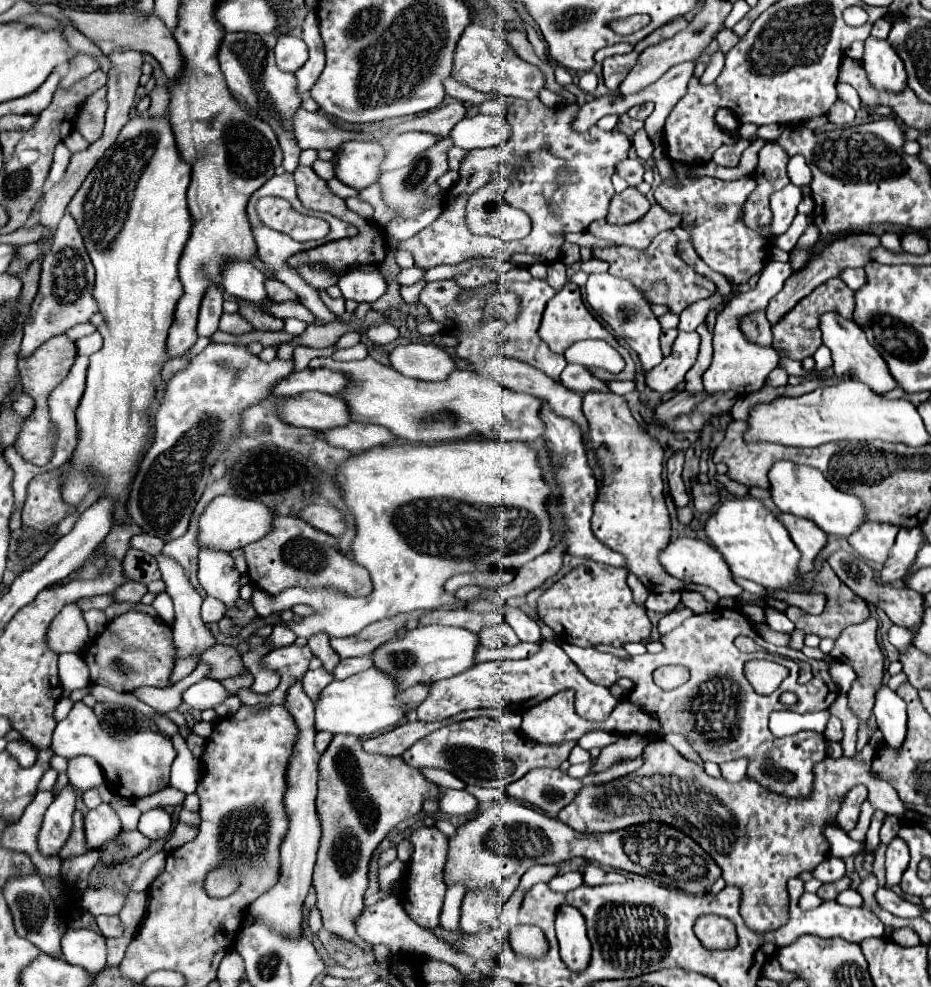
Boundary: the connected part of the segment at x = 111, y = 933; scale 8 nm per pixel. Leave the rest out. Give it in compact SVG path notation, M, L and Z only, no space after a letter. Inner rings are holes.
M97 916L97 926L105 938L117 938L123 934L123 924L119 916Z

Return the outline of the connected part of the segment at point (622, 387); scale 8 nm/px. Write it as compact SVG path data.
M615 380L615 382L611 382L609 386L611 386L611 390L613 390L615 394L621 394L621 396L625 396L625 394L629 394L629 392L633 392L633 390L637 390L635 380L631 380L631 382L621 382L621 380Z

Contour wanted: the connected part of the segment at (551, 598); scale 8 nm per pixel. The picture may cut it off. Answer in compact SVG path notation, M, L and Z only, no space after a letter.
M593 560L583 562L567 576L557 580L537 602L539 618L563 640L575 646L609 644L623 646L625 642L639 642L649 636L651 622L645 608L633 602L627 586L627 568L599 564Z

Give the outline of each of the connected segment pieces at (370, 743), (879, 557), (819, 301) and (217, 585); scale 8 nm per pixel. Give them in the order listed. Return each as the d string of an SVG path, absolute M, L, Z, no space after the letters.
M405 722L385 734L367 738L363 742L363 748L371 754L383 754L383 756L401 756L405 750L409 750L417 740L429 736L439 726L445 726L447 722Z
M867 522L847 540L865 560L875 562L875 564L885 564L889 560L891 546L895 544L897 530L899 530L899 526L895 526L895 524Z
M833 278L831 282L821 284L819 288L815 288L815 292L811 292L807 298L803 298L803 302L799 302L799 306L795 306L789 314L783 316L781 322L777 322L771 330L773 330L773 348L777 352L781 352L783 358L791 358L791 360L803 360L807 356L813 356L815 350L821 346L821 330L819 330L819 316L823 312L835 310L841 312L843 316L851 318L853 314L853 290L849 290L839 278Z
M221 550L199 552L199 582L207 596L221 600L227 608L239 600L239 572L233 566L233 558Z

